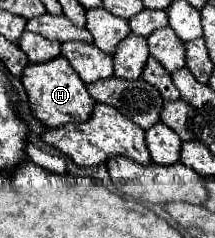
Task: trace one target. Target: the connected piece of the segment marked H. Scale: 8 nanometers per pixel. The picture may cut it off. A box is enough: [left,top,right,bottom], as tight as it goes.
[21,55,95,127]

